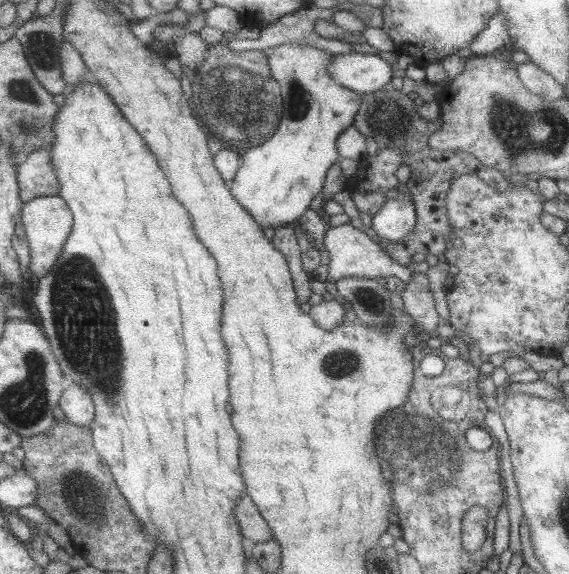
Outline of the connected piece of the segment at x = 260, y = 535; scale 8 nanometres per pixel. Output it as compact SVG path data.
M245 491L239 496L237 506L233 511L241 528L243 538L248 545L256 542L266 542L271 538L271 530L267 528L267 522L262 518L262 515Z

